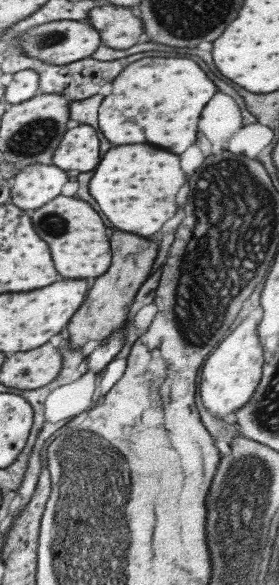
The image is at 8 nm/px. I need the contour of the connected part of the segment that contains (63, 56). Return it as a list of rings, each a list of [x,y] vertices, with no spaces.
[[[61,19],[33,26],[19,38],[19,47],[31,58],[38,58],[49,64],[64,65],[91,57],[102,41],[100,32],[87,20]]]

